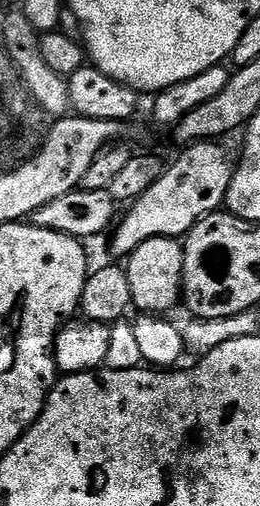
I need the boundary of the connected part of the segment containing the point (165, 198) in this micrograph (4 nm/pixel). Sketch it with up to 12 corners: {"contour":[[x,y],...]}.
{"contour":[[189,144],[111,233],[127,258],[225,207],[234,164]]}

